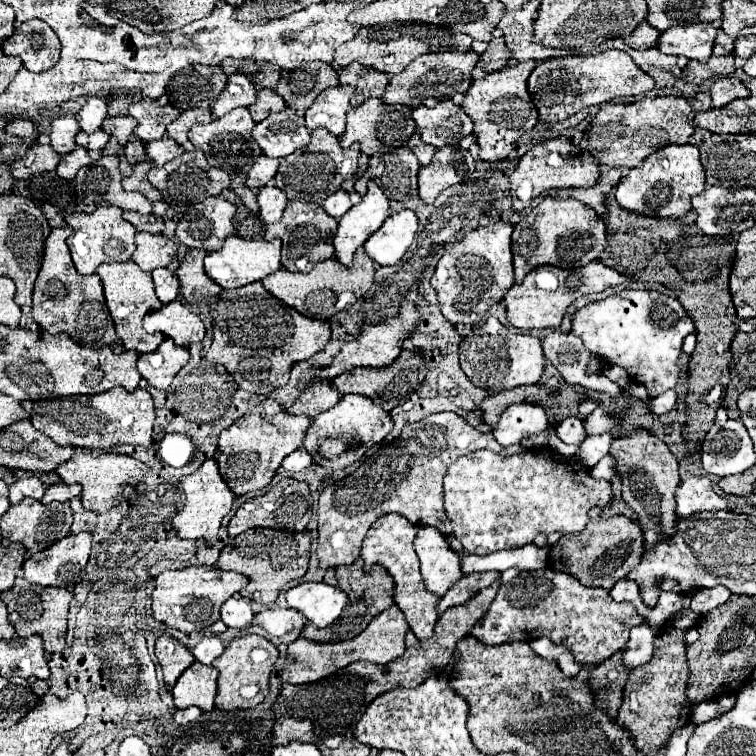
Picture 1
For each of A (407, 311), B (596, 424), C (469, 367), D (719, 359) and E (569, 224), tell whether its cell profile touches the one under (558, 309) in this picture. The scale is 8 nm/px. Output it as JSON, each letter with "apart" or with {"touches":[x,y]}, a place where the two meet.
{"A":"apart","B":"apart","C":{"touches":[516,328]},"D":{"touches":[613,268]},"E":{"touches":[554,266]}}

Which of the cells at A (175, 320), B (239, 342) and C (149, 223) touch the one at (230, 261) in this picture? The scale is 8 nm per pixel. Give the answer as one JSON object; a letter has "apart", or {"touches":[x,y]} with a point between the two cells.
{"A":"apart","B":{"touches":[219,284]},"C":"apart"}

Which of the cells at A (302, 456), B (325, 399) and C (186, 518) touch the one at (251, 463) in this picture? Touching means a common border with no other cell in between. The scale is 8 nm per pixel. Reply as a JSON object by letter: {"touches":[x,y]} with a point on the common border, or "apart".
{"A":{"touches":[291,452]},"B":{"touches":[299,414]},"C":{"touches":[223,478]}}

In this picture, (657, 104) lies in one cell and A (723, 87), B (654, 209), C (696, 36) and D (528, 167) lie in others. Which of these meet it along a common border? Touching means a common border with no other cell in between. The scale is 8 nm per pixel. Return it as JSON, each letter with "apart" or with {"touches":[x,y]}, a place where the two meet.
{"A":"apart","B":{"touches":[657,150]},"C":"apart","D":{"touches":[592,154]}}

